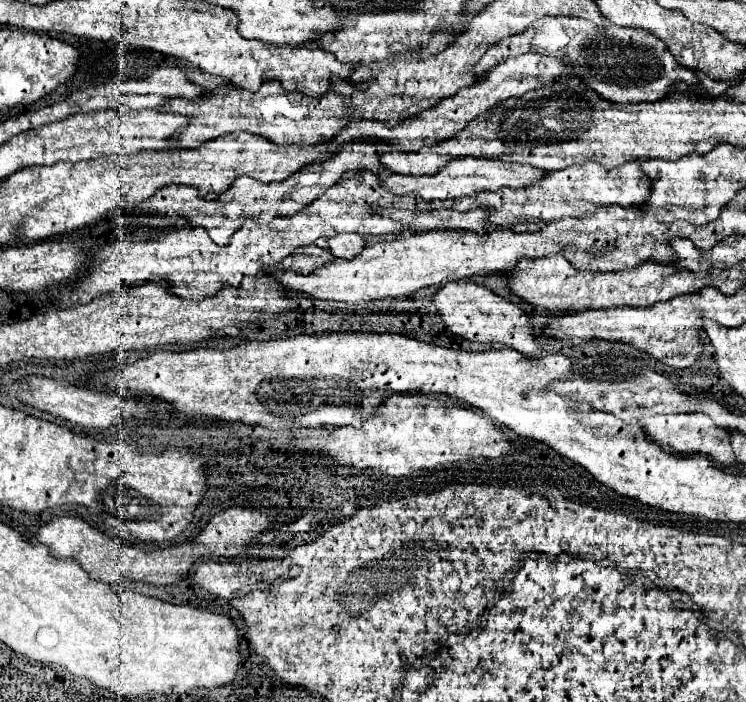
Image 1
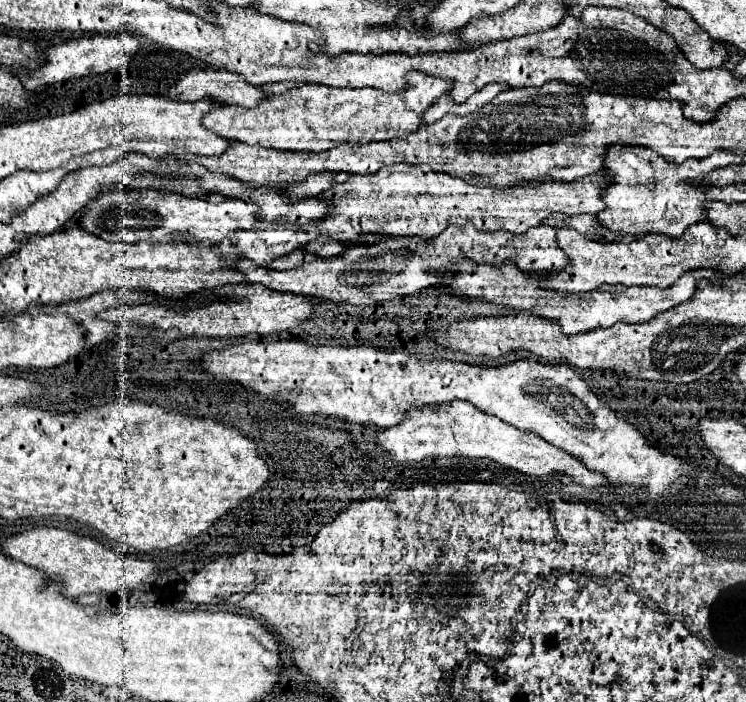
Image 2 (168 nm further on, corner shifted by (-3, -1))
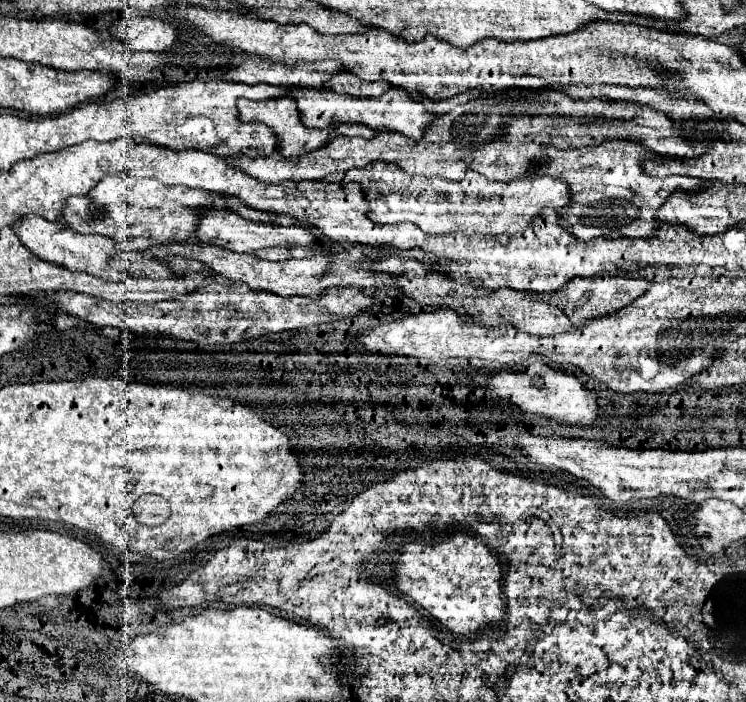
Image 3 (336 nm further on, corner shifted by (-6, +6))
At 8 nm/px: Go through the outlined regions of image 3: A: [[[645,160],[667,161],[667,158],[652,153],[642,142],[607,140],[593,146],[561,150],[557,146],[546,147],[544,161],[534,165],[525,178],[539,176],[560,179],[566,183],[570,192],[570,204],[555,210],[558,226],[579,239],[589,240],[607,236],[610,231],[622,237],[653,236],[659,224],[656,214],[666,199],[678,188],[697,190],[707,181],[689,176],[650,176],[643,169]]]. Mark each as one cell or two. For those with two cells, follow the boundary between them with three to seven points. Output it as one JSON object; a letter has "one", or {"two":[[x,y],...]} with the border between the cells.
{"A":"one"}

